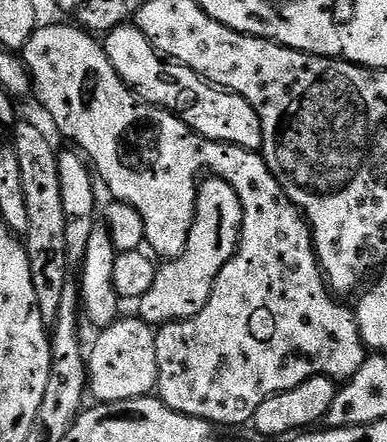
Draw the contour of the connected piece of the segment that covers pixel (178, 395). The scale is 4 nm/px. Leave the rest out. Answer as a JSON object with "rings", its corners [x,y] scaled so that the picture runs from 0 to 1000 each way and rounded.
{"rings":[[[186,52],[181,54],[183,57],[127,54],[119,63],[116,57],[98,59],[80,77],[75,93],[67,95],[59,111],[59,133],[65,154],[75,161],[85,179],[83,215],[88,219],[96,217],[98,231],[116,242],[116,253],[137,269],[140,285],[147,287],[173,314],[191,317],[191,321],[202,326],[196,333],[225,355],[227,369],[245,382],[258,414],[264,407],[264,412],[282,423],[284,446],[289,446],[292,452],[313,452],[323,462],[339,464],[341,471],[349,471],[354,480],[359,480],[372,507],[377,554],[388,561],[388,568],[403,581],[429,588],[457,581],[460,575],[481,561],[491,514],[499,509],[501,468],[509,462],[509,421],[514,400],[522,396],[517,389],[525,387],[530,378],[540,378],[543,382],[537,387],[548,391],[548,396],[566,400],[576,412],[587,412],[597,421],[597,430],[607,430],[607,439],[618,439],[618,457],[628,475],[623,545],[612,552],[612,572],[581,595],[576,611],[566,620],[566,629],[556,629],[556,647],[545,656],[545,674],[535,674],[535,692],[525,692],[525,701],[514,701],[514,710],[504,710],[504,719],[463,724],[444,733],[419,733],[403,744],[401,810],[411,828],[406,873],[401,880],[403,894],[442,928],[452,928],[463,937],[483,937],[504,946],[540,950],[553,964],[571,964],[571,959],[641,962],[654,948],[659,928],[669,928],[669,919],[680,919],[680,910],[690,900],[700,900],[724,887],[752,882],[804,855],[840,851],[848,860],[863,864],[904,860],[917,846],[917,837],[928,837],[928,828],[938,828],[948,803],[943,776],[933,771],[933,758],[928,756],[920,704],[915,704],[904,690],[899,697],[891,688],[868,688],[868,683],[860,681],[860,676],[866,676],[863,663],[855,658],[850,645],[842,643],[840,627],[829,622],[829,600],[822,597],[819,572],[809,566],[809,529],[798,505],[788,500],[788,491],[778,486],[775,475],[742,448],[742,439],[726,428],[716,405],[695,391],[695,378],[690,376],[682,353],[664,339],[620,335],[605,326],[579,326],[563,317],[532,317],[530,310],[512,308],[496,290],[486,290],[486,285],[473,278],[460,262],[447,260],[447,256],[429,253],[421,244],[401,244],[390,235],[377,235],[357,226],[354,215],[307,176],[297,149],[287,149],[264,93],[243,86],[233,75],[222,72],[217,63],[191,59]]]}

